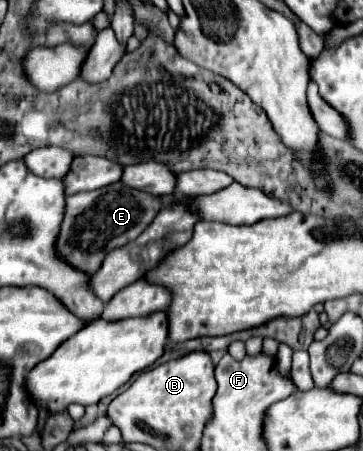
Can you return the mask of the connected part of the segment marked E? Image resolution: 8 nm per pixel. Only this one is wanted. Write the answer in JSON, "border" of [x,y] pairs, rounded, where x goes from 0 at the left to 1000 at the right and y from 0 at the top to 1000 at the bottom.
{"border":[[[331,404],[259,426],[220,426],[187,435],[176,488],[165,497],[165,514],[149,541],[154,563],[198,594],[237,608],[259,608],[303,554],[342,545],[375,523],[386,523],[435,470],[441,466],[435,457],[424,457],[419,430],[402,430],[391,421],[358,421]]]}

